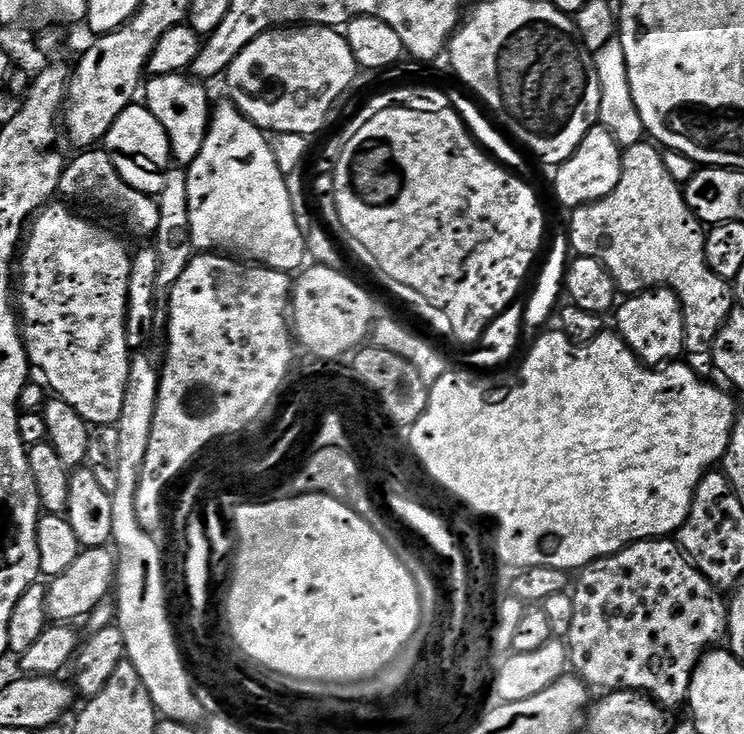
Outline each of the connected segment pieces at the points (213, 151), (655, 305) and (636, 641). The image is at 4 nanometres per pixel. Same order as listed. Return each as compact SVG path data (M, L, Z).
M225 100L213 109L206 141L203 142L198 158L186 171L190 236L198 252L227 252L289 274L299 271L305 265L308 258L307 235L299 230L294 219L287 177L278 168L271 141L265 131L246 119L231 101Z
M650 288L647 292L629 295L628 300L615 309L615 331L628 344L639 360L649 366L663 366L679 361L685 355L684 311L680 299L669 288Z
M661 538L658 540L643 540L637 544L626 546L618 554L607 556L601 560L596 560L593 564L579 569L577 578L574 580L574 587L570 595L574 602L574 615L570 622L570 634L566 637L566 647L568 649L568 663L571 671L579 676L585 684L593 689L600 688L604 692L618 692L621 688L644 692L649 698L661 704L663 708L675 710L683 705L688 699L690 682L698 662L703 658L705 652L717 647L727 637L728 634L728 605L721 589L715 588L695 566L689 562L688 556L672 538Z

